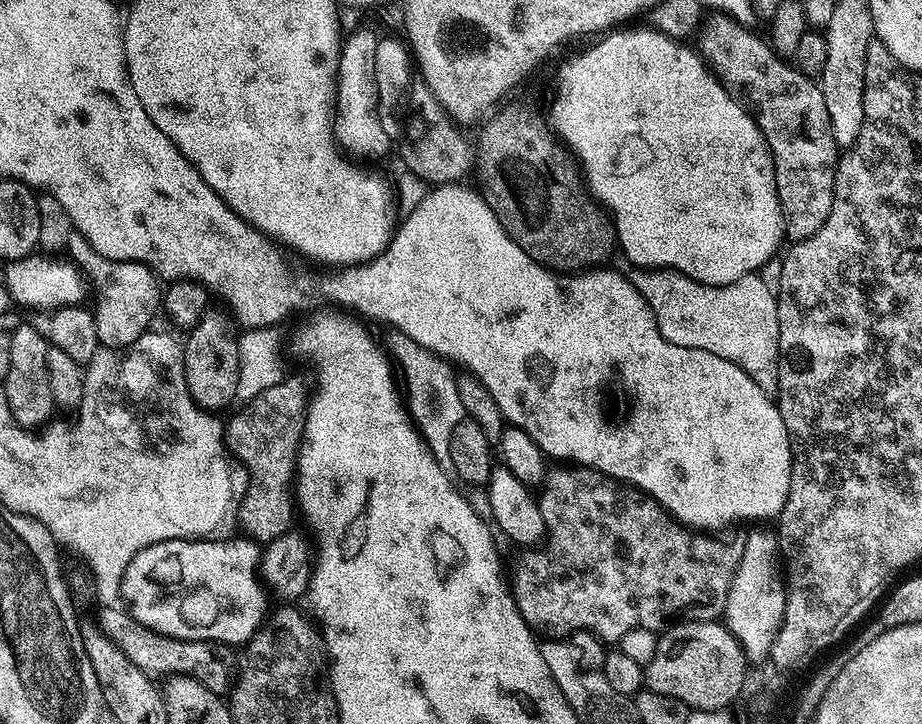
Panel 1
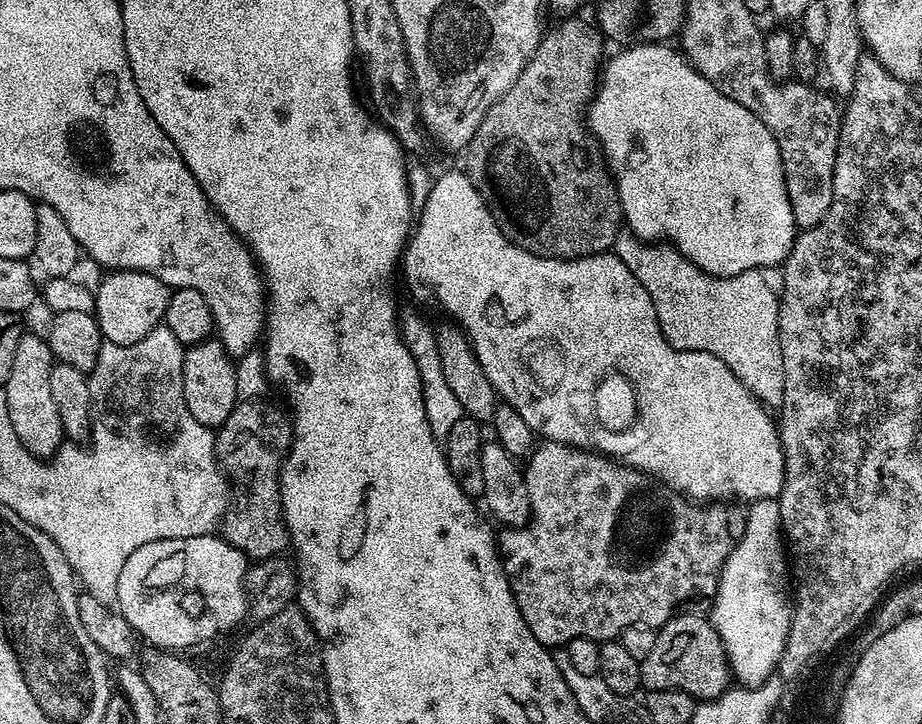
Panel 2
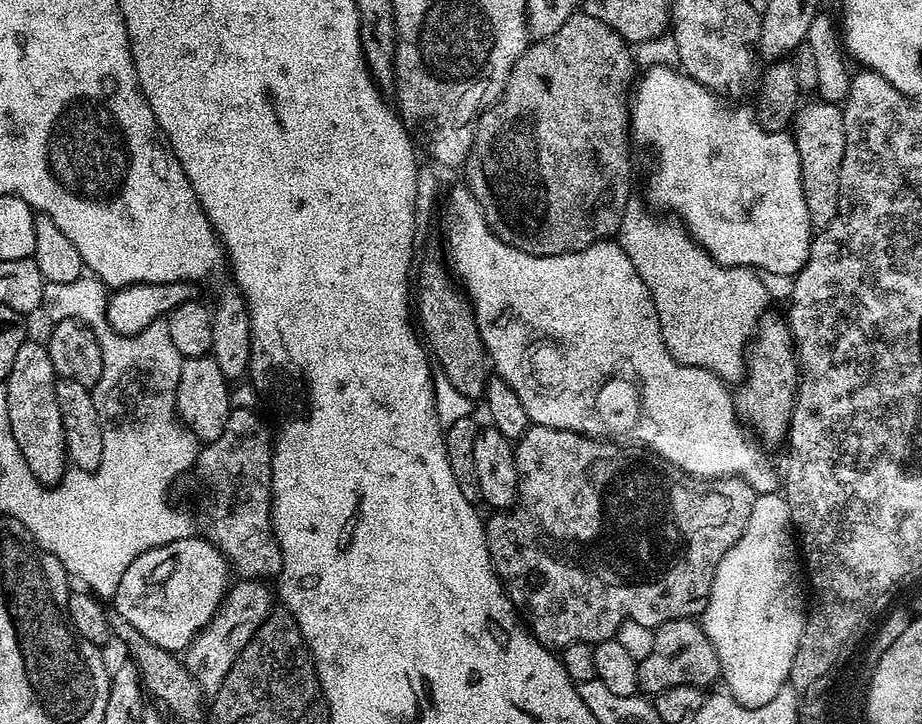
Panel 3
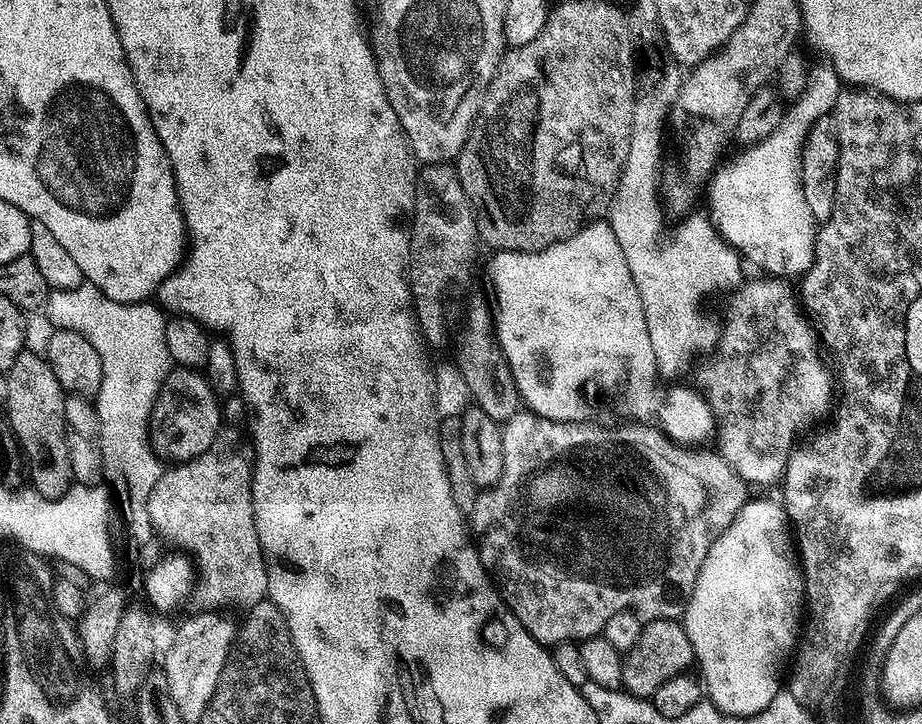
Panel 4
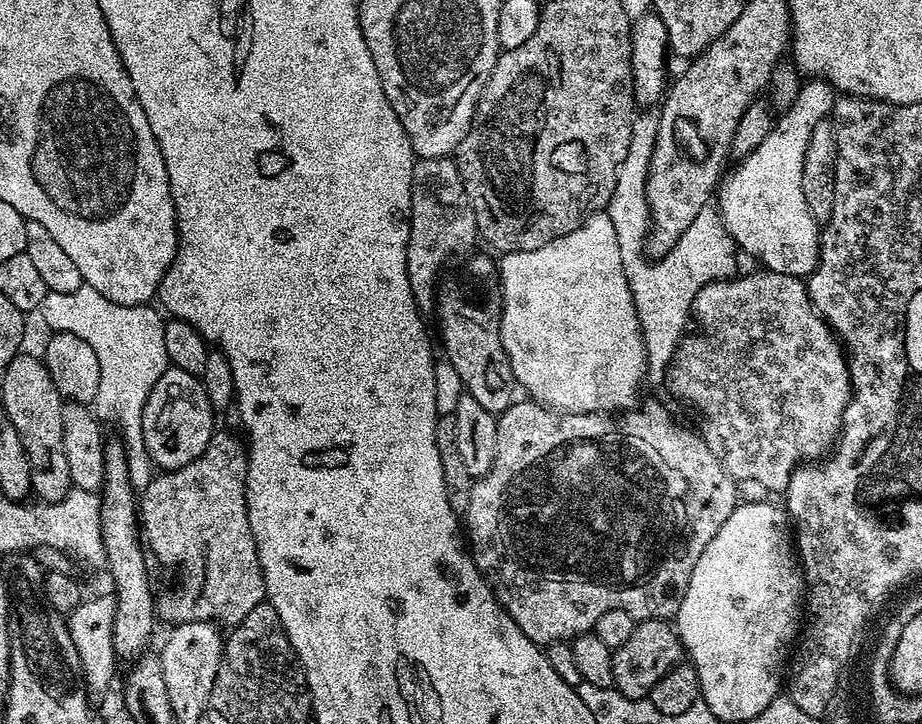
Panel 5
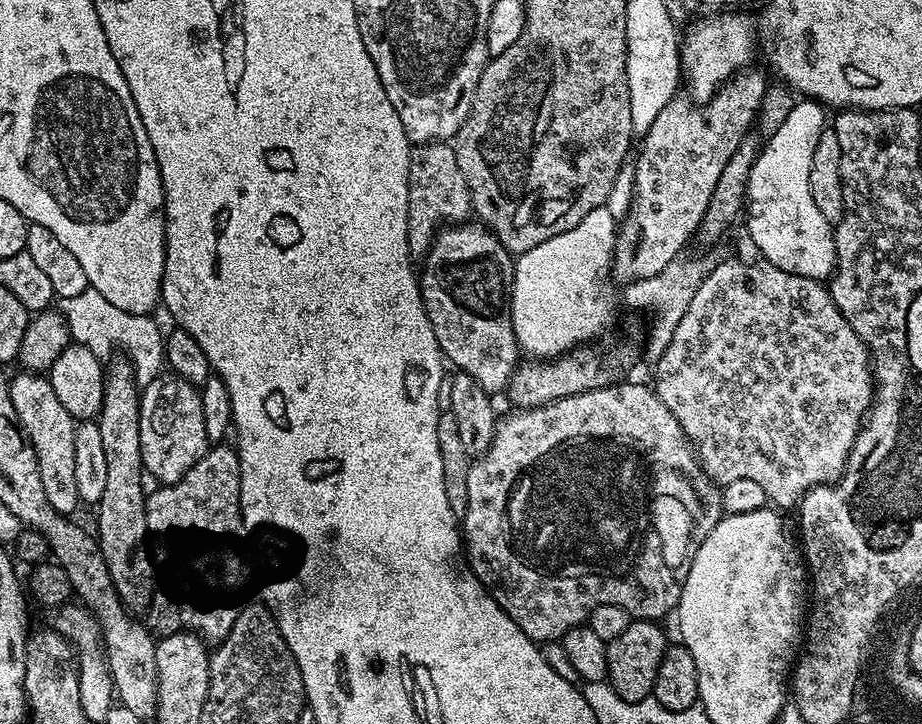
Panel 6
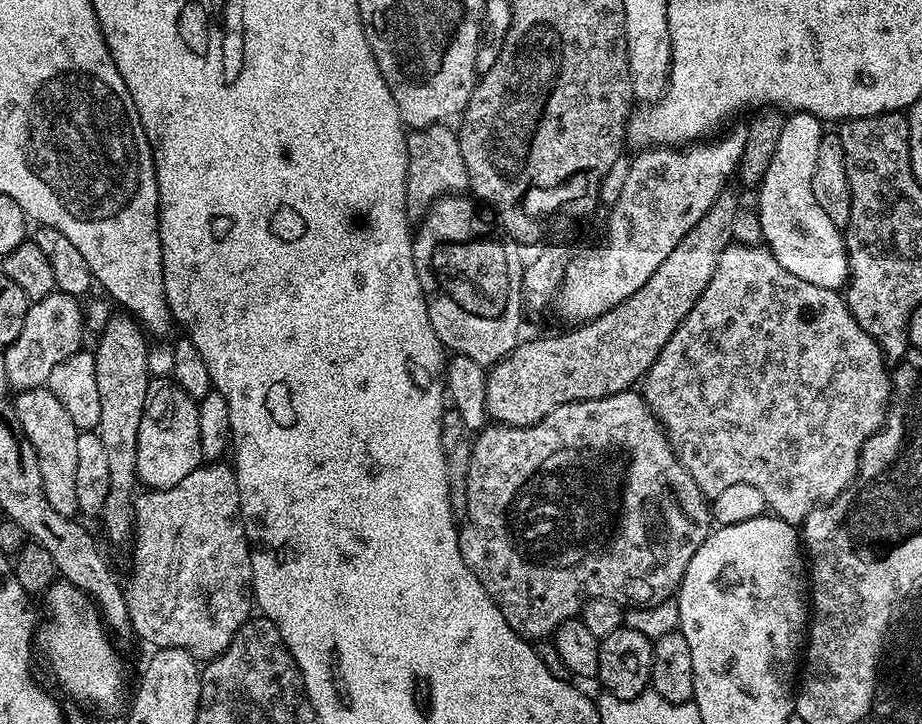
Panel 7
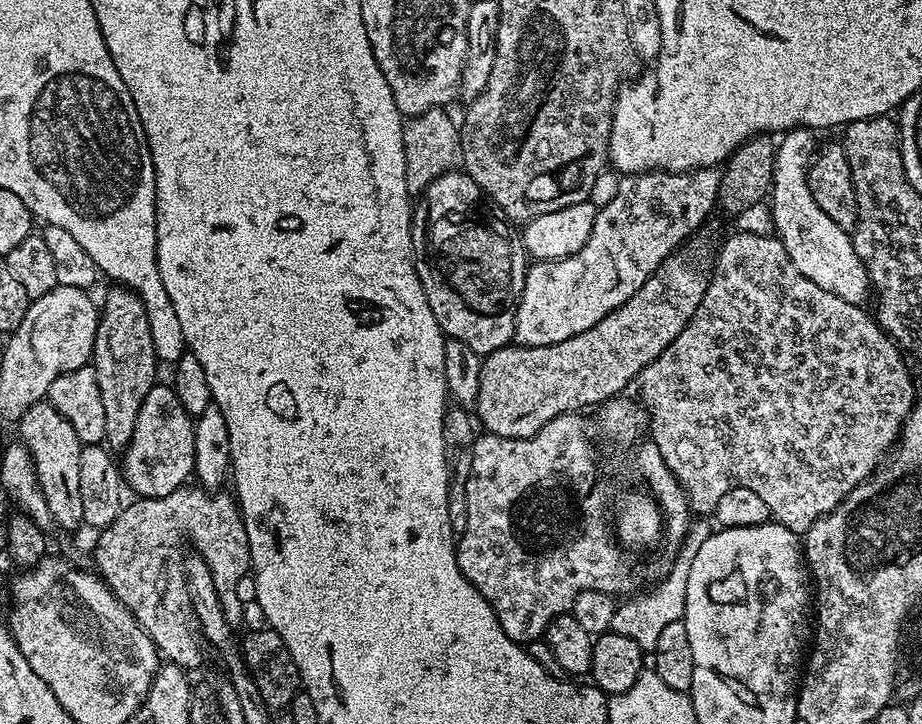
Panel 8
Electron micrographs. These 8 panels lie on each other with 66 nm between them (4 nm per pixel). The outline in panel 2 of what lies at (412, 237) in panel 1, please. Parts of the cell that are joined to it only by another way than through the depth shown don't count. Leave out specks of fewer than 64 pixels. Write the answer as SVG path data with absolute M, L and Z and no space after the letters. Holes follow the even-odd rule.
M460 170L460 172L444 172L433 179L429 197L426 198L424 207L419 209L414 231L409 235L408 243L404 246L402 272L403 268L404 280L408 283L409 290L418 299L428 300L433 296L440 303L441 310L453 316L452 320L471 340L473 352L484 368L486 378L493 384L497 397L507 407L522 414L522 422L526 422L526 426L530 426L530 430L537 437L598 452L601 456L627 464L629 468L648 473L671 491L679 492L681 496L692 502L728 502L724 500L730 499L731 496L748 500L747 502L779 497L784 485L784 451L780 445L777 421L773 417L772 420L768 417L771 416L769 409L753 396L748 387L724 362L714 358L712 354L675 348L662 334L658 314L654 310L654 302L650 294L646 294L646 286L642 286L642 282L638 282L638 278L630 274L626 262L619 260L611 251L583 256L577 260L547 260L544 256L535 256L522 250L517 244L511 244L502 234L502 230L498 230L482 194L478 194L474 182L470 182L467 171ZM608 368L620 368L620 372L628 372L628 376L636 380L636 388L640 388L640 417L636 428L632 428L632 432L624 436L619 434L608 436L608 432L599 432L597 428L592 428L592 423L588 420L588 400L592 396L592 383L595 382L596 376L600 376L600 372L605 372Z

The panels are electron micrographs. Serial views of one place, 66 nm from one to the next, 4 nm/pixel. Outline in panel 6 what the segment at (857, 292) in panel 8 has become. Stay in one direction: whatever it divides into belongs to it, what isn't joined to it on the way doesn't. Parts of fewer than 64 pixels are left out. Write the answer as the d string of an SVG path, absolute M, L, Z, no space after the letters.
M797 99L794 110L790 110L786 122L778 126L775 134L767 137L761 147L760 157L752 164L746 195L746 220L752 227L752 244L761 252L767 263L778 266L790 274L810 278L821 282L831 277L836 266L836 237L833 225L822 218L818 206L814 206L814 197L810 195L810 165L814 162L814 150L818 147L818 138L822 138L826 121L825 105L819 100Z

